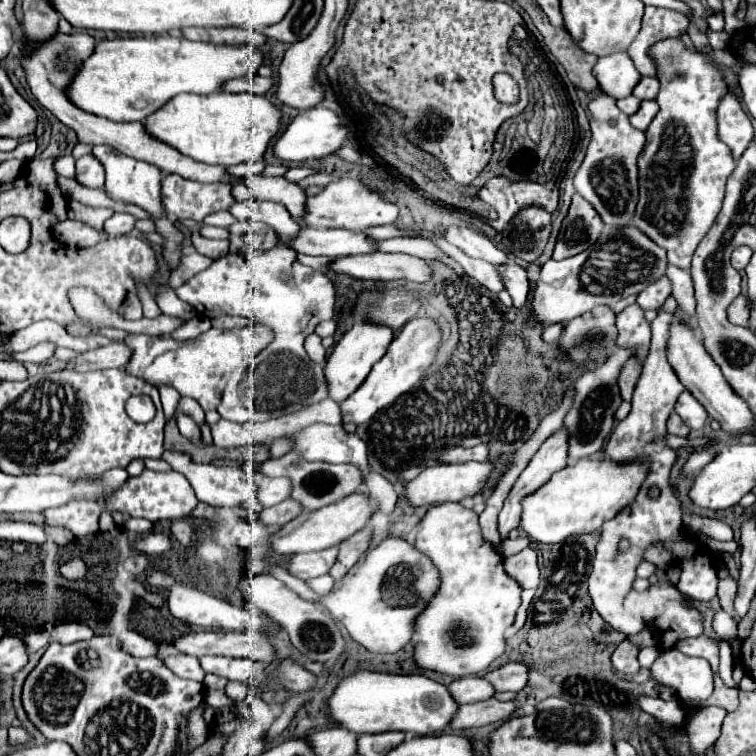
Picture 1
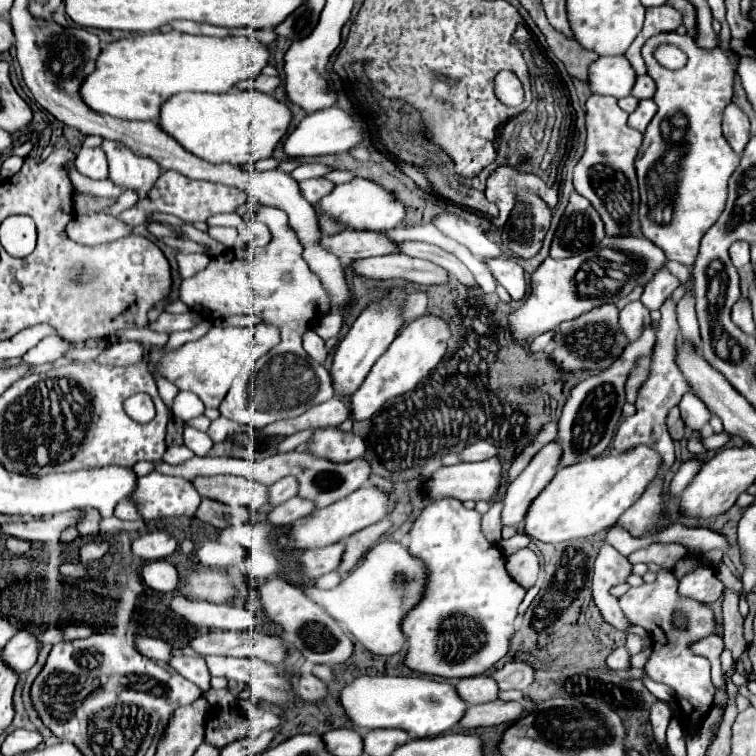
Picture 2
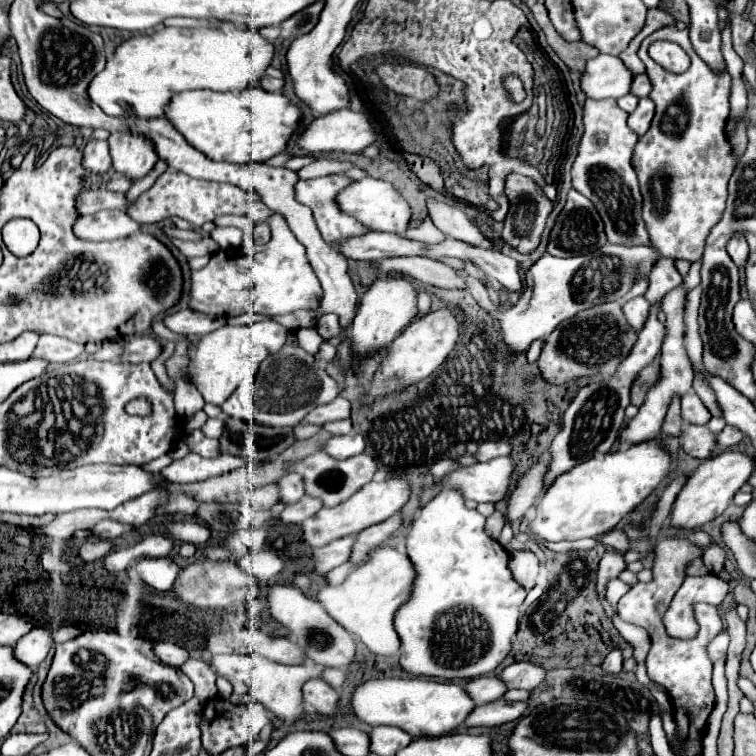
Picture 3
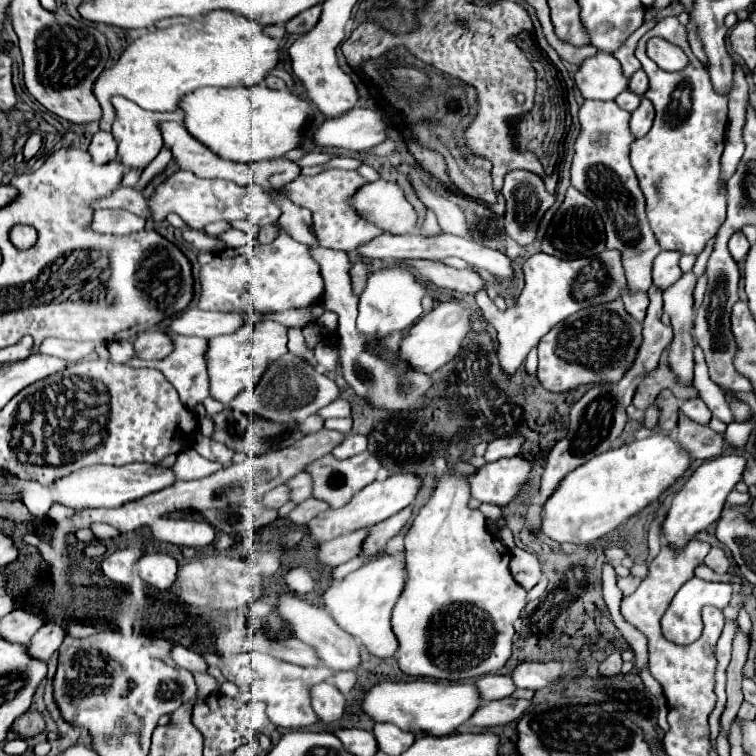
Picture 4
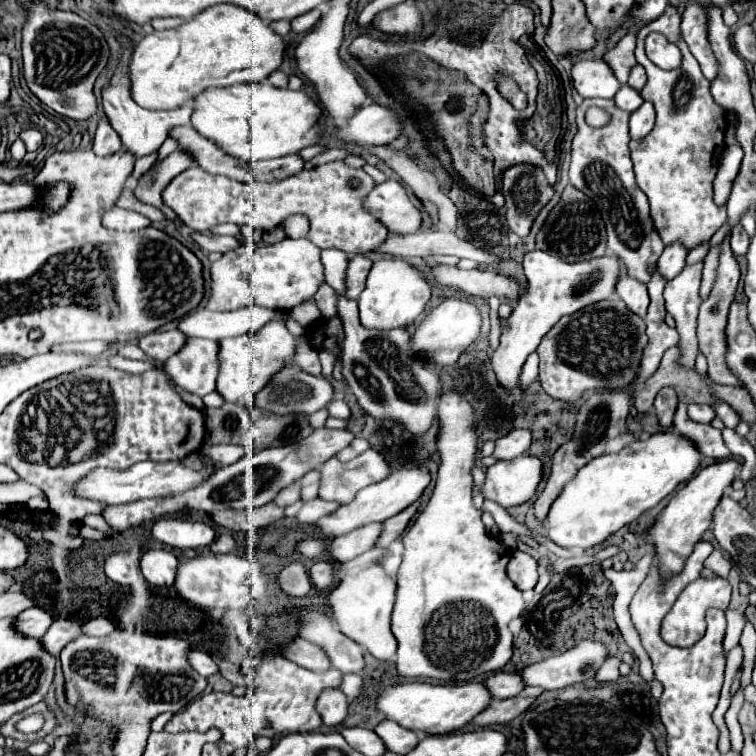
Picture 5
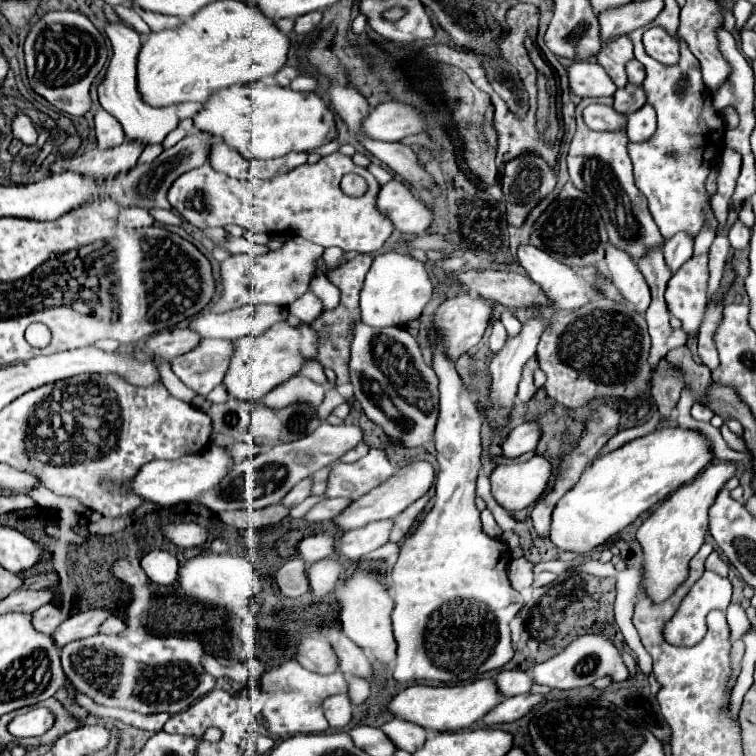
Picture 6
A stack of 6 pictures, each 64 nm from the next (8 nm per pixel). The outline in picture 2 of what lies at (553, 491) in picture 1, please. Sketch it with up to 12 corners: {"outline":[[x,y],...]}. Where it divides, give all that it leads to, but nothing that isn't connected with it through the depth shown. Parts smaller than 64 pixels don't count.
{"outline":[[648,446],[560,468],[530,504],[530,538],[604,532],[644,494]]}

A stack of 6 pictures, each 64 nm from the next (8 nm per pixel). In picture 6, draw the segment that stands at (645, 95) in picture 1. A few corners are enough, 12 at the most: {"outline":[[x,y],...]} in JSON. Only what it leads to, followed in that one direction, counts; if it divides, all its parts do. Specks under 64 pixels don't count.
{"outline":[[632,58],[626,64],[628,82],[642,84],[644,66]]}

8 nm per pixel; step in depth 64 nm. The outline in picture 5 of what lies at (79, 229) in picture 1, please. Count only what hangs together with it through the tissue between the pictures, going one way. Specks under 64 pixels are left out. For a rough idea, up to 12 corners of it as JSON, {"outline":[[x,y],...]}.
{"outline":[[112,208],[104,214],[110,230],[140,230],[150,220],[134,210]]}

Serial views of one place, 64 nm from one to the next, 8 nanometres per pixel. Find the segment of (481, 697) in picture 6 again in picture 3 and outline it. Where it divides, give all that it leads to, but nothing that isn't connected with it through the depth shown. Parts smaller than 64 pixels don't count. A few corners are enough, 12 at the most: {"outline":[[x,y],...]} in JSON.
{"outline":[[378,678],[352,708],[370,726],[450,734],[476,702],[462,684]]}

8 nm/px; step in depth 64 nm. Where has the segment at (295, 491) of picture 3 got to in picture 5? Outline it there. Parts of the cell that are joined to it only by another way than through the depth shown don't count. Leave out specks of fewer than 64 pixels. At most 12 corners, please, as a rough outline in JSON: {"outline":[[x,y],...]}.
{"outline":[[308,472],[302,480],[302,500],[318,496],[320,472]]}

